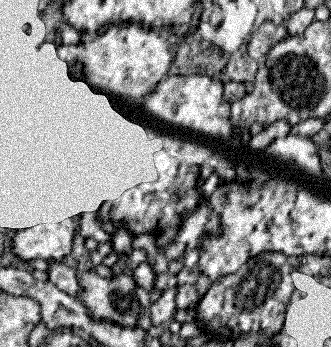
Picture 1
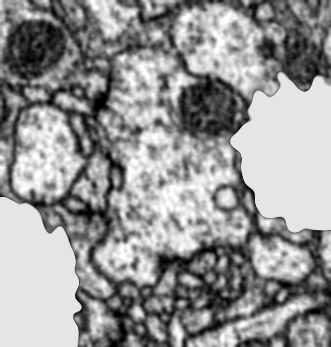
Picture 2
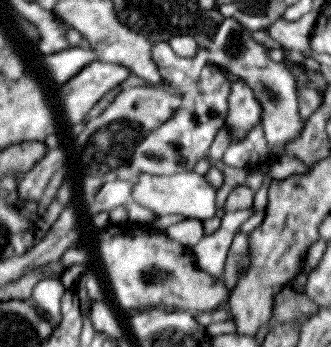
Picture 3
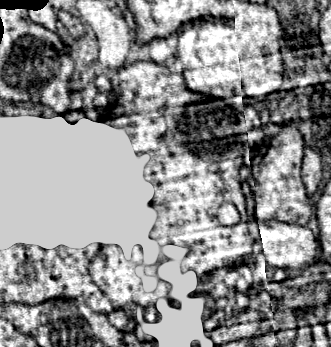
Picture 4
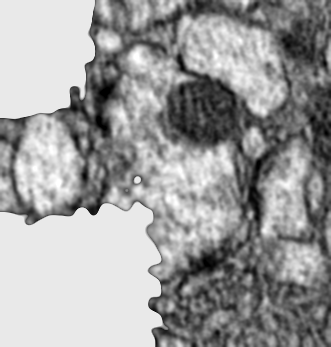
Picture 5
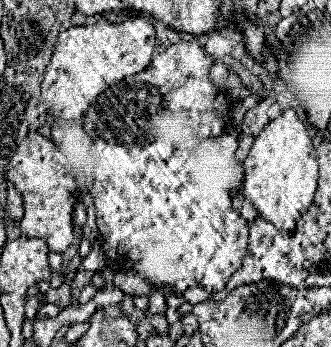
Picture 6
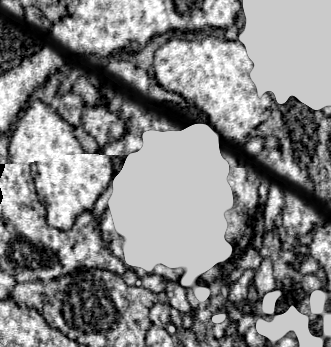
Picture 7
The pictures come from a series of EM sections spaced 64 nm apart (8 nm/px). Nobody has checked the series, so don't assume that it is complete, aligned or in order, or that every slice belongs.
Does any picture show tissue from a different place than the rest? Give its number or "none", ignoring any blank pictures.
3

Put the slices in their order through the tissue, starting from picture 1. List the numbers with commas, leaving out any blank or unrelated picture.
1, 2, 4, 5, 6, 7

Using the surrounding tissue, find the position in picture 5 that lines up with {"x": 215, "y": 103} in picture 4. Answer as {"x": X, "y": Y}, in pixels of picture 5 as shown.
{"x": 212, "y": 86}

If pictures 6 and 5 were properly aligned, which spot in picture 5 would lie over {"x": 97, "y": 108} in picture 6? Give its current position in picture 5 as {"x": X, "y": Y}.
{"x": 233, "y": 108}

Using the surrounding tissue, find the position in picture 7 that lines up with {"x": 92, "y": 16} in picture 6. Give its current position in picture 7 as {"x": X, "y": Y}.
{"x": 220, "y": 25}

